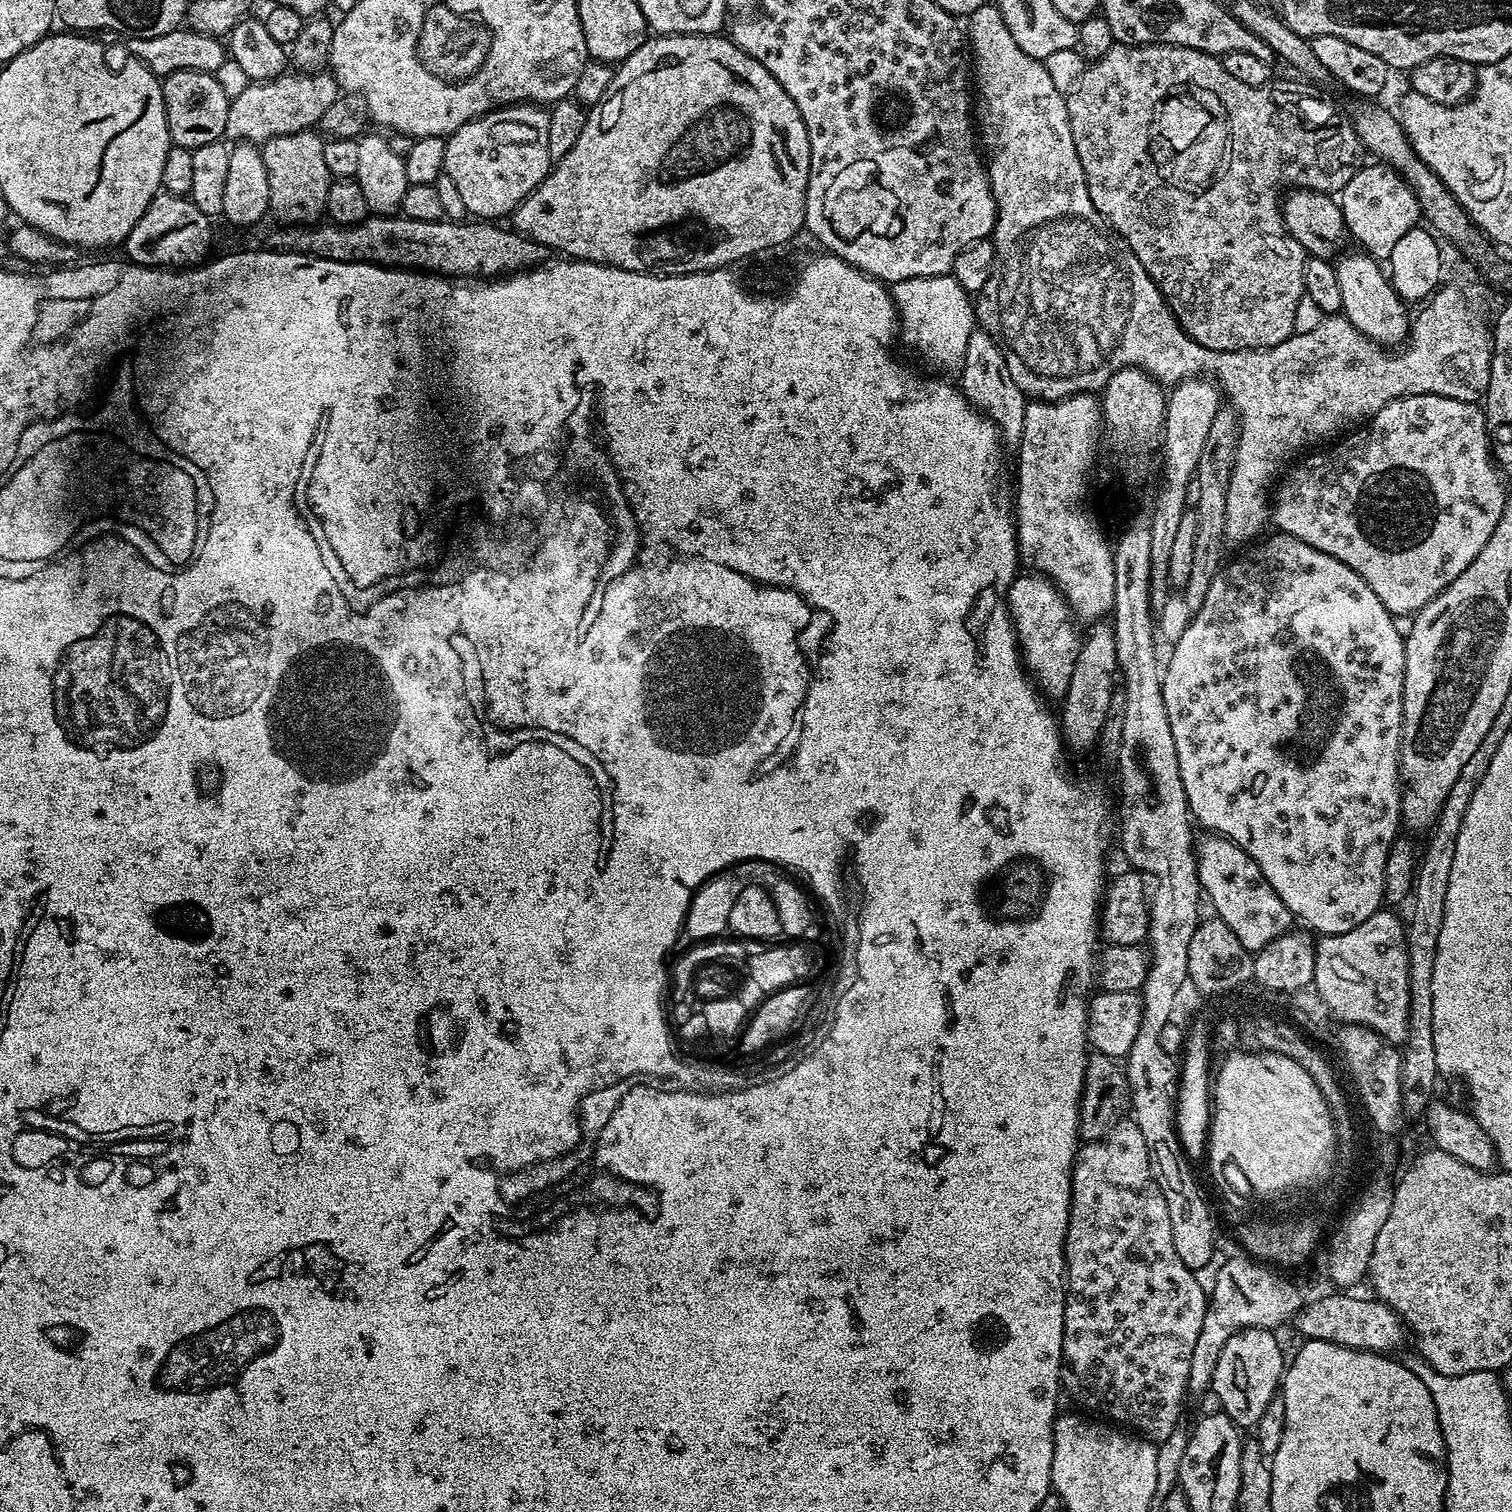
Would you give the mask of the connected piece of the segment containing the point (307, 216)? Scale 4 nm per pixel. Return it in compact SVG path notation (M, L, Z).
M309 130L270 138L260 148L270 178L270 212L280 219L281 225L312 226L325 215L326 194L334 177L326 166L324 142L319 131Z

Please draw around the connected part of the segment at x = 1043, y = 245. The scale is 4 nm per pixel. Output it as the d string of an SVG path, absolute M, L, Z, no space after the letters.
M992 2L978 6L978 10L974 10L972 15L967 17L966 36L970 41L970 60L974 65L974 120L978 125L978 140L982 148L982 143L984 143L983 151L986 153L988 181L996 203L996 225L990 237L996 253L990 278L986 278L986 286L982 286L982 290L974 300L977 325L983 331L988 332L990 338L996 340L997 346L1000 347L1006 358L1010 378L1014 378L1014 382L1018 382L1018 390L1022 390L1025 397L1032 400L1061 400L1067 396L1077 396L1079 392L1099 393L1110 382L1110 378L1115 372L1123 368L1141 368L1164 386L1175 386L1182 380L1190 380L1201 374L1208 378L1214 378L1223 399L1230 405L1239 421L1239 451L1235 456L1235 468L1229 479L1229 488L1226 494L1224 535L1229 541L1232 539L1252 542L1261 535L1259 532L1263 530L1264 523L1267 525L1270 520L1270 493L1285 467L1284 460L1295 461L1305 450L1327 445L1329 442L1335 441L1341 434L1367 425L1368 421L1378 414L1378 410L1382 410L1382 406L1403 396L1441 396L1474 404L1487 392L1492 373L1493 325L1490 323L1490 312L1488 316L1488 304L1480 297L1485 288L1483 283L1480 283L1481 285L1445 283L1431 297L1430 302L1421 307L1425 308L1417 316L1415 313L1414 323L1411 325L1407 341L1399 350L1389 350L1385 345L1376 344L1370 338L1366 338L1366 334L1358 331L1342 314L1325 315L1318 322L1318 326L1314 327L1314 330L1310 330L1309 333L1295 333L1290 338L1286 338L1286 342L1278 342L1278 346L1273 348L1251 348L1249 352L1215 352L1191 340L1176 321L1176 315L1168 309L1168 304L1164 301L1164 296L1158 290L1158 286L1146 274L1142 262L1138 262L1138 258L1121 236L1113 235L1109 225L1098 214L1094 202L1090 202L1086 174L1082 170L1082 162L1078 162L1078 150L1074 150L1074 134L1070 134L1068 101L1065 93L1060 92L1058 86L1054 86L1050 74L1046 74L1043 60L1030 58L1030 54L1024 53L1018 46L1018 42L1014 42L1010 30L1006 30L1006 22L1002 18L1002 14Z

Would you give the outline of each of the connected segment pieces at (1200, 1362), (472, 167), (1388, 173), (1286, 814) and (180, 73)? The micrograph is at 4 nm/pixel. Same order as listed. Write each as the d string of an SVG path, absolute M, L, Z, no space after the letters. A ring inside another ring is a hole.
M1247 1254L1240 1256L1229 1255L1224 1265L1217 1272L1215 1287L1212 1293L1208 1294L1208 1309L1202 1318L1202 1330L1198 1333L1198 1342L1194 1342L1194 1354L1190 1354L1190 1374L1188 1375L1188 1392L1203 1394L1212 1386L1212 1375L1214 1366L1218 1362L1218 1354L1222 1354L1222 1346L1235 1332L1241 1332L1243 1328L1267 1328L1269 1330L1279 1329L1279 1324L1284 1324L1293 1319L1297 1310L1305 1308L1310 1299L1308 1288L1299 1284L1296 1280L1287 1280L1275 1267L1267 1263L1251 1258Z
M510 104L507 106L493 107L492 111L487 112L484 116L478 116L475 120L466 122L457 132L452 133L447 137L444 146L444 170L443 173L450 176L451 181L455 183L459 189L459 195L466 204L466 210L473 217L483 218L485 221L492 222L497 218L495 216L504 216L504 218L511 217L512 213L520 207L520 203L535 190L537 186L548 176L549 171L553 165L550 158L550 150L548 149L548 135L550 134L550 118L548 112L543 107L535 104Z
M1379 162L1365 163L1354 174L1354 178L1350 178L1350 182L1346 182L1346 186L1338 193L1338 203L1342 214L1344 215L1344 226L1349 237L1352 236L1357 240L1359 247L1363 249L1367 255L1375 258L1377 261L1387 261L1390 254L1394 254L1394 246L1402 237L1408 233L1411 228L1417 227L1421 223L1422 217L1420 207L1418 206L1418 198L1414 198L1414 194L1410 190L1410 186L1406 181L1395 172L1393 168Z
M1283 534L1275 535L1269 540L1261 539L1259 542L1245 547L1248 549L1241 556L1234 557L1230 562L1228 560L1214 574L1214 580L1206 592L1201 609L1192 613L1192 620L1183 631L1182 638L1178 638L1178 642L1171 645L1169 652L1172 653L1169 654L1168 664L1166 660L1166 667L1162 672L1164 682L1162 702L1166 702L1166 718L1170 718L1170 734L1174 734L1174 750L1178 754L1178 770L1182 770L1182 786L1186 790L1188 810L1192 813L1193 821L1199 827L1201 824L1205 833L1226 837L1230 842L1237 844L1250 858L1254 858L1254 862L1258 862L1258 870L1262 870L1262 874L1266 878L1266 882L1270 882L1274 894L1278 894L1278 898L1282 898L1284 905L1291 908L1292 915L1297 921L1308 920L1309 926L1307 925L1307 927L1313 933L1320 936L1346 934L1346 930L1354 930L1358 926L1362 926L1362 922L1366 922L1366 918L1370 918L1370 914L1381 911L1382 905L1385 903L1384 867L1386 866L1386 858L1390 854L1392 843L1398 839L1399 832L1396 831L1401 831L1402 828L1400 818L1400 734L1402 732L1402 690L1404 689L1404 671L1406 670L1404 636L1396 629L1397 621L1392 613L1386 610L1386 606L1382 606L1378 594L1374 594L1374 590L1370 590L1370 586L1366 586L1363 578L1354 574L1354 570L1350 570L1350 566L1338 562L1338 558L1330 558L1330 554L1322 554L1322 550L1314 550L1314 546L1306 546L1306 542L1302 542L1298 538Z
M178 70L163 77L162 87L168 133L175 147L191 150L206 146L206 142L225 139L230 97L226 90L222 90L222 82L218 82L215 74L198 70Z

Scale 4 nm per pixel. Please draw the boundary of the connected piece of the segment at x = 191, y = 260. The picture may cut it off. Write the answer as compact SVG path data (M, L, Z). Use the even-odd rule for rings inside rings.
M163 190L157 192L150 202L146 214L138 218L138 226L130 230L123 242L127 259L133 264L143 264L149 268L187 270L199 266L209 259L208 247L212 244L213 221L188 196L179 196Z

